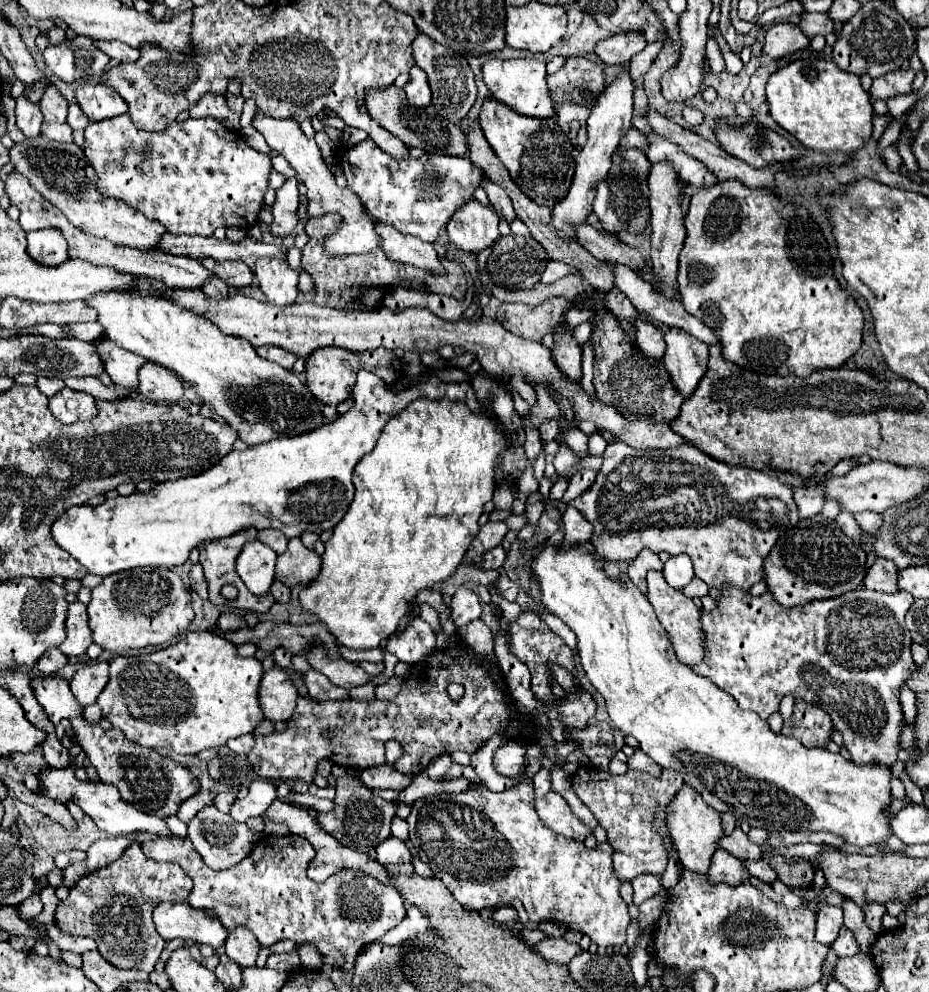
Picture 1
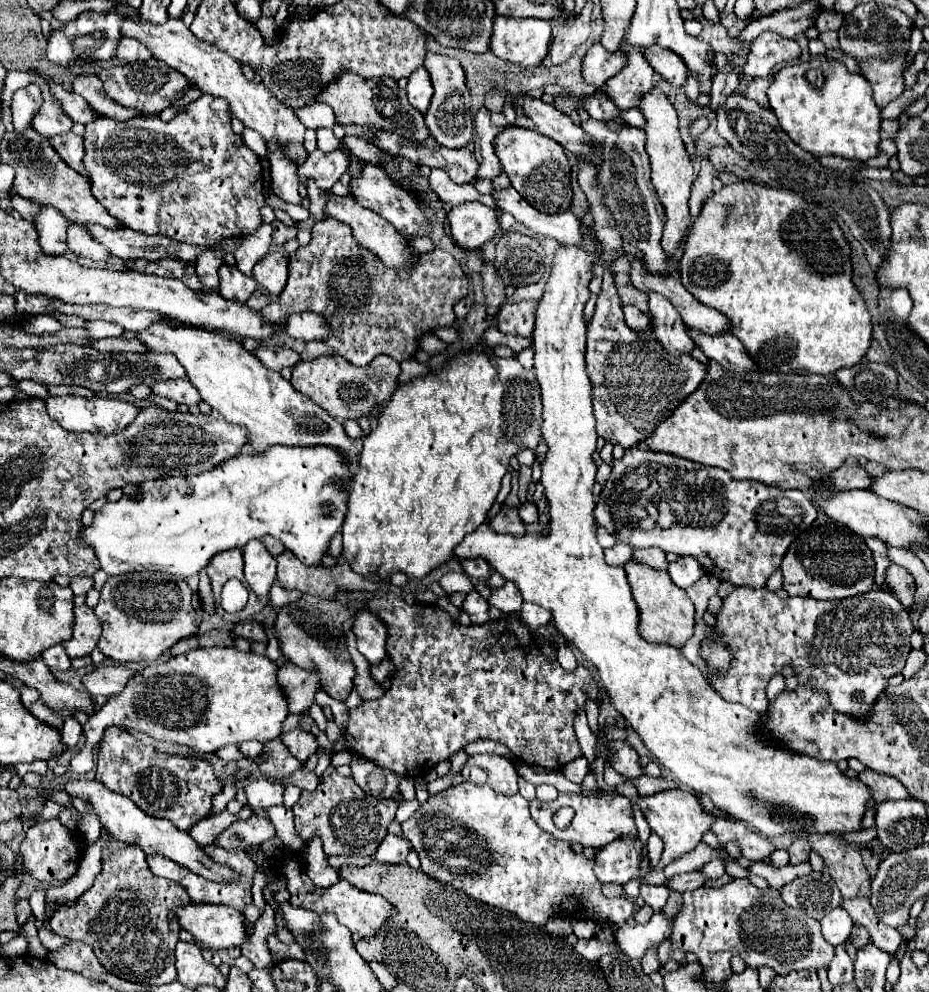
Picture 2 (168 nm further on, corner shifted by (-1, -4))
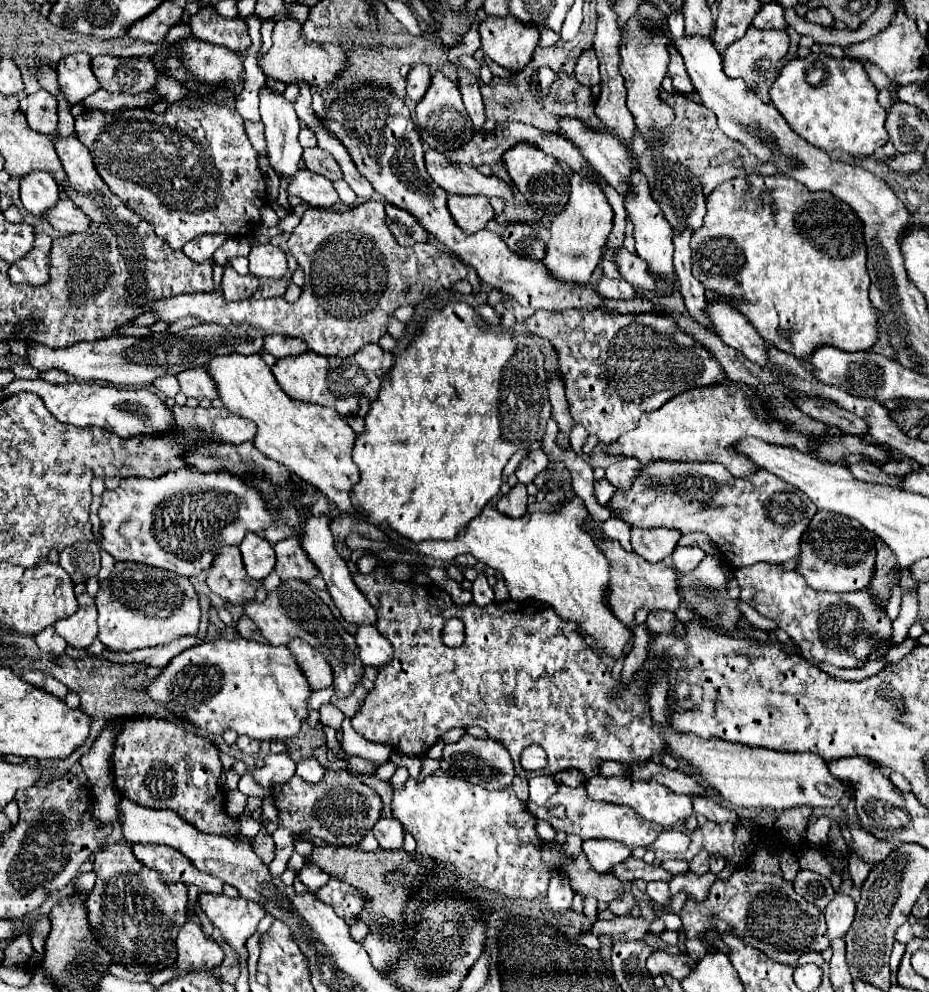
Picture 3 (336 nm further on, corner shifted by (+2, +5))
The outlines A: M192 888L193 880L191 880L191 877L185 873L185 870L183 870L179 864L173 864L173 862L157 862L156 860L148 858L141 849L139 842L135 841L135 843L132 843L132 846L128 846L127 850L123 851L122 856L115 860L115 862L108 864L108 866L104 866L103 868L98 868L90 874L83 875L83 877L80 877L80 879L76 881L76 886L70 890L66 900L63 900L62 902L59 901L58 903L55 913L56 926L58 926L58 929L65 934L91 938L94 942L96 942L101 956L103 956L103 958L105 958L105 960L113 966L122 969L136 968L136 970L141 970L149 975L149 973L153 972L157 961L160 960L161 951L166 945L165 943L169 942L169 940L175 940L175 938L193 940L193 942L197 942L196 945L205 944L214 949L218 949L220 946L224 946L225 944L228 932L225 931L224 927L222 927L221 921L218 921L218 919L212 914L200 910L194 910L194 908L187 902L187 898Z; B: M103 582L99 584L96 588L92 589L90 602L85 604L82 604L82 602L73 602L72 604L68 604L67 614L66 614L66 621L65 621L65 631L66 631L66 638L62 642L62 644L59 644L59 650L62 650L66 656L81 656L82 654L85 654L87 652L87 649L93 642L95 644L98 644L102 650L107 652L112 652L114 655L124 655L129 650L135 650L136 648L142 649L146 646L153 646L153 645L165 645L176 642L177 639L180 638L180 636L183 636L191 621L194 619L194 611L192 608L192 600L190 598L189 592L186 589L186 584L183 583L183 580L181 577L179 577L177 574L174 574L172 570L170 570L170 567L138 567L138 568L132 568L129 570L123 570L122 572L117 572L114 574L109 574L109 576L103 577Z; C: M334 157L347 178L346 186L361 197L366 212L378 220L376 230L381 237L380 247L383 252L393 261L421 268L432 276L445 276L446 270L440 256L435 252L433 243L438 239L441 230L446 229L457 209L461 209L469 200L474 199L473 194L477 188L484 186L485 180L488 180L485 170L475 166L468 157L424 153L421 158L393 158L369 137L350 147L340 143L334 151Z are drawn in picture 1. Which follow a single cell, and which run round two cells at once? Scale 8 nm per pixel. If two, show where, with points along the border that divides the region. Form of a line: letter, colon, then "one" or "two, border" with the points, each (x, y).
A: two, border (186, 901), (160, 902), (152, 910), (151, 919), (153, 925), (165, 942)
B: two, border (86, 605), (87, 625), (93, 641)
C: two, border (378, 221), (383, 224), (390, 224), (401, 233), (416, 236), (422, 241), (432, 243)

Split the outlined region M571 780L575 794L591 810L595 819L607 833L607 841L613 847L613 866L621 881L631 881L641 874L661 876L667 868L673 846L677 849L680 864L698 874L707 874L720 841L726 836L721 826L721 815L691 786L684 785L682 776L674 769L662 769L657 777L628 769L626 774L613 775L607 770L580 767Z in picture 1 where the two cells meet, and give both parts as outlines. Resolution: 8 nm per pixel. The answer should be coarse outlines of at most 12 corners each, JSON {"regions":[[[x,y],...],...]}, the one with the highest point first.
{"regions":[[[580,767],[575,794],[620,880],[660,877],[680,773]],[[693,787],[667,822],[680,864],[707,874],[726,836],[720,813]]]}

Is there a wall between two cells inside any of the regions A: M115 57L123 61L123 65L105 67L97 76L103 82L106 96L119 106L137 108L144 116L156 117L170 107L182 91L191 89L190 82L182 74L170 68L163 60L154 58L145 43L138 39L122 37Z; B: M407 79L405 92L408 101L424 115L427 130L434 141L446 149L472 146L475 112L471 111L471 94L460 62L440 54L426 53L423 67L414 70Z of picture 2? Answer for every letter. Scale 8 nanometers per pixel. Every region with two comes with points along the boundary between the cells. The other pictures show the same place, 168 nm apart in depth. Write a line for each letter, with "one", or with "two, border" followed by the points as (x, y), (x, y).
A: two, border (152, 57), (143, 61), (123, 63)
B: two, border (422, 67), (427, 71), (432, 87), (432, 95), (424, 114)

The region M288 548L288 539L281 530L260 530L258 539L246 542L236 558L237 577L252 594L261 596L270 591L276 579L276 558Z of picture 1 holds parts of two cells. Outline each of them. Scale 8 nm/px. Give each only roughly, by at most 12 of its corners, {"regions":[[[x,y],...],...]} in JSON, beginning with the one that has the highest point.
{"regions":[[[273,528],[260,530],[258,540],[278,555],[288,548],[287,536]],[[256,539],[236,558],[237,577],[252,594],[270,591],[276,552]]]}

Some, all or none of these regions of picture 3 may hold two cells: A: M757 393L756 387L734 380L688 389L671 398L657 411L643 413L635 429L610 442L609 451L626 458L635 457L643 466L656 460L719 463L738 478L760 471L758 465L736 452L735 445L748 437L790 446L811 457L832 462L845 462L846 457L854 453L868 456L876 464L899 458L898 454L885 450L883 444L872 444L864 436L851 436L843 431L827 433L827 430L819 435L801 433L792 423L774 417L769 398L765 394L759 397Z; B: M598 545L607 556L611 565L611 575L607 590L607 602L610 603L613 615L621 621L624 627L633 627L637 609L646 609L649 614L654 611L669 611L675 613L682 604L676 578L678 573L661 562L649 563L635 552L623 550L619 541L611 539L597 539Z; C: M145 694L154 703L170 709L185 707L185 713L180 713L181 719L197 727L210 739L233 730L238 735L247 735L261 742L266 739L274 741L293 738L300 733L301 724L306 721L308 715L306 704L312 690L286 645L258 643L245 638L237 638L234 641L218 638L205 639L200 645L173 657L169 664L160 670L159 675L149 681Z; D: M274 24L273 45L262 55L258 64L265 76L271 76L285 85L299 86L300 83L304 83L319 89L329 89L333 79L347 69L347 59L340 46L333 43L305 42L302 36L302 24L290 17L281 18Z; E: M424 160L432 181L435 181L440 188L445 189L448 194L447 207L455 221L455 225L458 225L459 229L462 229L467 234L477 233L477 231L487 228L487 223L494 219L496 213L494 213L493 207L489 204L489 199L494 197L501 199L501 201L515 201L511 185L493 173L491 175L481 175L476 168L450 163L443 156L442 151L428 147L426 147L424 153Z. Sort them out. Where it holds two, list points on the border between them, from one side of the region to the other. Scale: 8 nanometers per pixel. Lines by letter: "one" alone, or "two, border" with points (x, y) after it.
A: one
B: one
C: one
D: one
E: two, border (448, 194), (481, 195), (488, 199)

